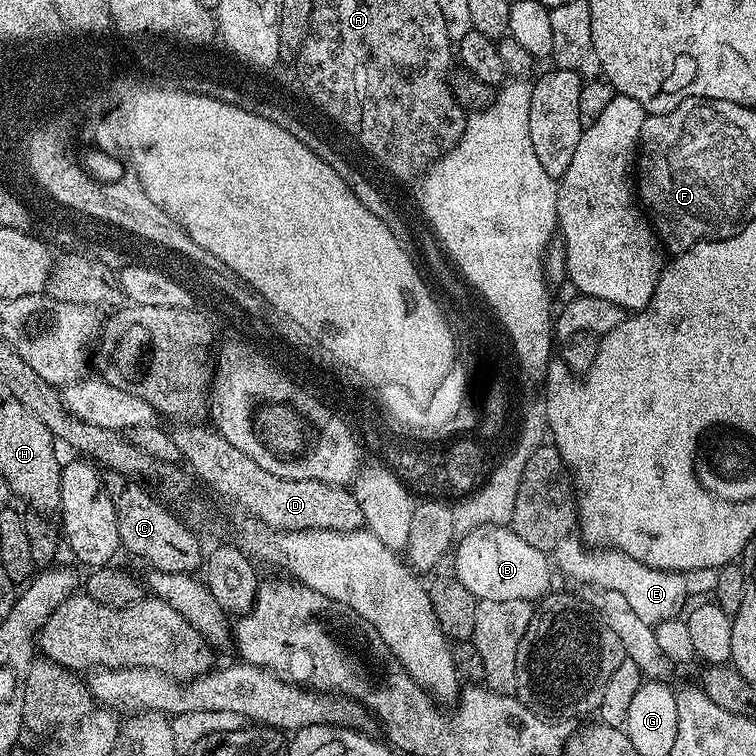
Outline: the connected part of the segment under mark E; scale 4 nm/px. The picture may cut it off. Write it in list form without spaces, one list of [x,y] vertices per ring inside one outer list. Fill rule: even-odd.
[[[574,534],[559,540],[558,546],[553,550],[552,560],[559,571],[561,569],[566,575],[586,582],[592,588],[617,591],[633,607],[638,618],[653,626],[679,617],[688,596],[683,573],[646,566],[645,563],[638,562],[616,549],[587,546],[581,537]]]

